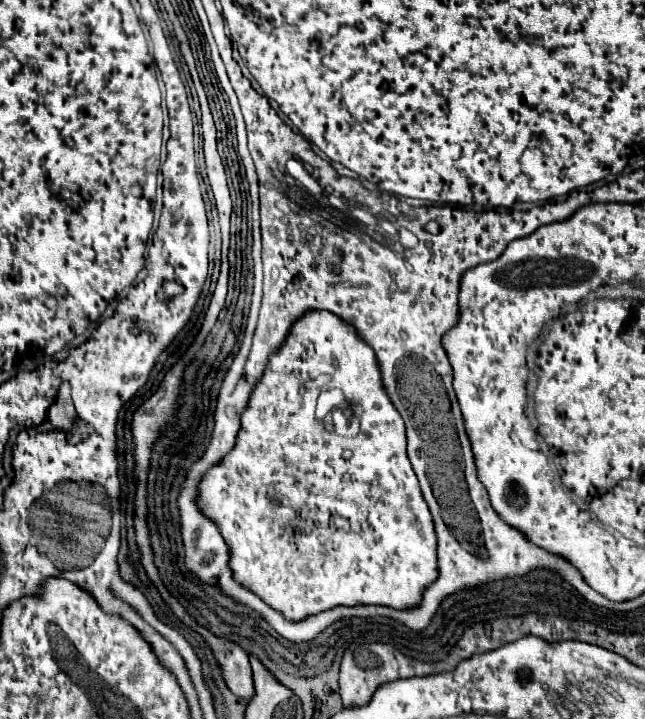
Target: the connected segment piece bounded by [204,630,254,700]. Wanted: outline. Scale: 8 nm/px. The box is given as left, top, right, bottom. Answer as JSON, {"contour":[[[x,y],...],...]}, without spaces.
{"contour":[[[210,630],[204,632],[204,638],[210,644],[210,648],[214,650],[216,658],[224,670],[224,680],[226,680],[228,688],[236,696],[250,700],[250,696],[254,694],[254,684],[252,684],[252,668],[250,668],[246,650],[228,638],[220,638],[220,636],[212,634]]]}

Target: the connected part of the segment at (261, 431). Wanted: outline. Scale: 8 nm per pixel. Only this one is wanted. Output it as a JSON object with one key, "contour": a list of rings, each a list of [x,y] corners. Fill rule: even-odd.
{"contour":[[[308,312],[308,316],[302,316],[302,320],[298,320],[292,326],[292,332],[288,334],[286,344],[282,344],[280,352],[276,352],[276,356],[272,356],[260,384],[254,388],[252,400],[248,404],[248,412],[244,412],[244,416],[242,416],[242,430],[240,430],[236,448],[232,450],[232,456],[226,456],[220,462],[220,466],[212,468],[210,476],[206,476],[202,480],[198,502],[200,502],[200,508],[204,510],[204,514],[212,516],[212,520],[216,520],[220,532],[224,532],[224,538],[228,540],[228,546],[232,546],[230,564],[232,564],[234,578],[240,584],[244,584],[246,588],[250,588],[252,592],[260,594],[260,598],[264,602],[268,602],[272,608],[280,610],[288,620],[302,620],[308,614],[316,614],[320,610],[328,610],[328,608],[338,605],[382,604],[382,606],[392,606],[392,608],[410,608],[410,606],[416,606],[420,602],[422,590],[432,580],[436,580],[436,576],[438,576],[434,524],[432,524],[432,516],[428,512],[428,506],[422,498],[418,478],[416,478],[416,474],[410,466],[410,460],[406,456],[404,422],[402,422],[398,410],[392,406],[390,398],[386,396],[386,392],[382,388],[378,362],[376,362],[376,356],[374,356],[372,348],[356,336],[356,332],[350,328],[350,324],[346,324],[344,320],[332,316],[330,312]],[[332,388],[342,390],[348,398],[356,400],[362,408],[360,434],[354,440],[334,436],[332,432],[320,432],[320,428],[314,420],[314,408],[316,408],[318,394],[324,392],[324,390],[332,390]],[[346,448],[352,450],[350,458],[342,456],[342,452]],[[350,594],[351,601],[340,601],[340,598],[346,598]]]}

